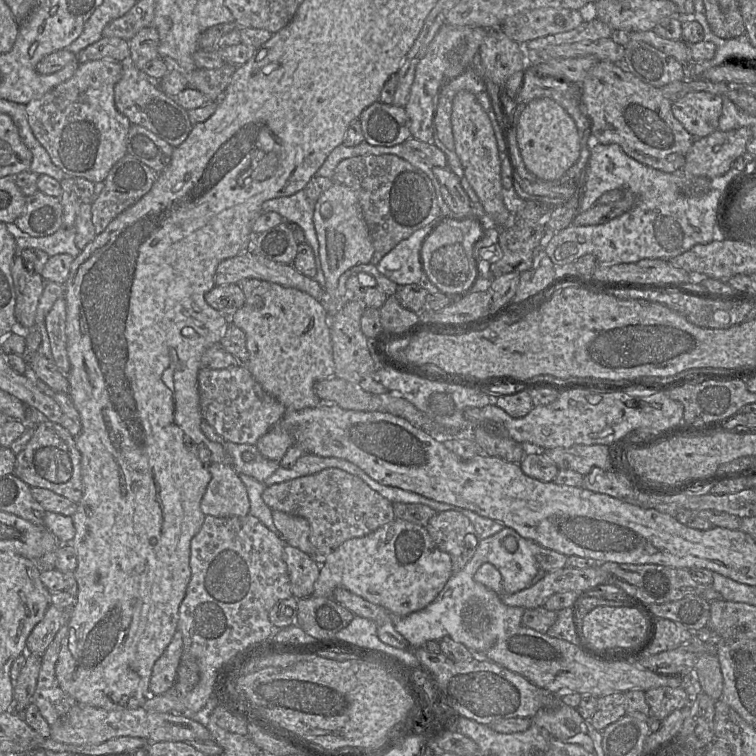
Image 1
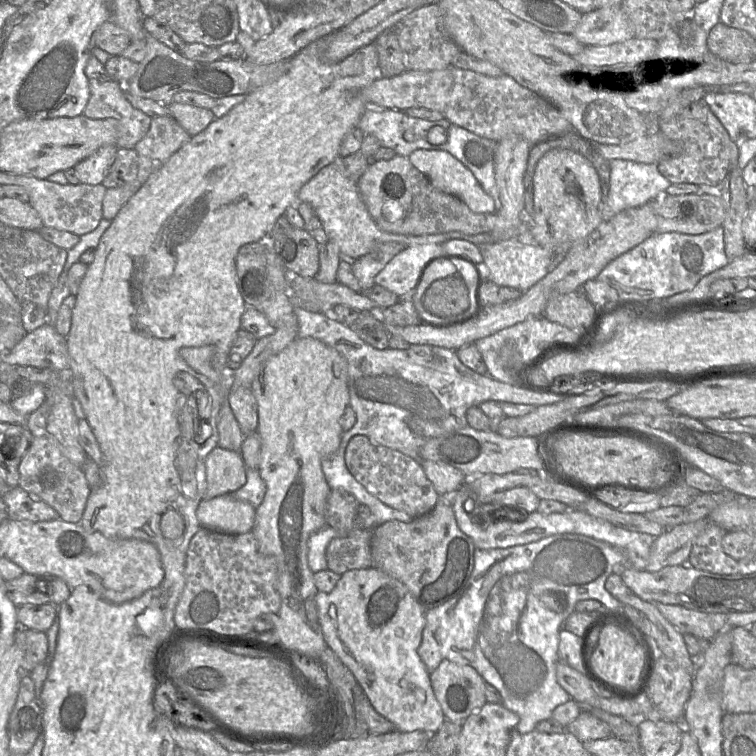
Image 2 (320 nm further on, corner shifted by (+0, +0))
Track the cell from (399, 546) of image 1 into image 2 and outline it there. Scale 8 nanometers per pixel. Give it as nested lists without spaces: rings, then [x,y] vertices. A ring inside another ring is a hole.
[[[369,567],[365,569],[349,570],[341,575],[336,587],[329,593],[319,591],[315,597],[317,606],[318,619],[321,625],[324,639],[327,645],[337,654],[340,660],[350,669],[355,679],[362,687],[370,703],[375,710],[380,713],[387,720],[392,722],[395,729],[400,732],[412,732],[416,730],[423,730],[429,734],[433,734],[439,730],[445,721],[442,708],[436,699],[432,684],[430,681],[430,673],[425,664],[419,656],[419,647],[422,641],[422,632],[426,625],[426,611],[414,598],[409,589],[396,578],[386,574],[385,572],[375,568]]]

